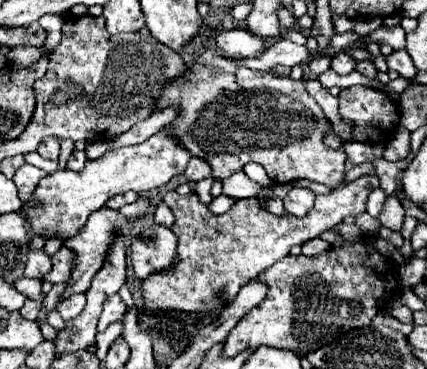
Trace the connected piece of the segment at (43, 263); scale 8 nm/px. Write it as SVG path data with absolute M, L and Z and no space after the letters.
M30 251L28 261L26 261L26 277L36 277L42 279L48 271L52 269L52 259L44 251Z

